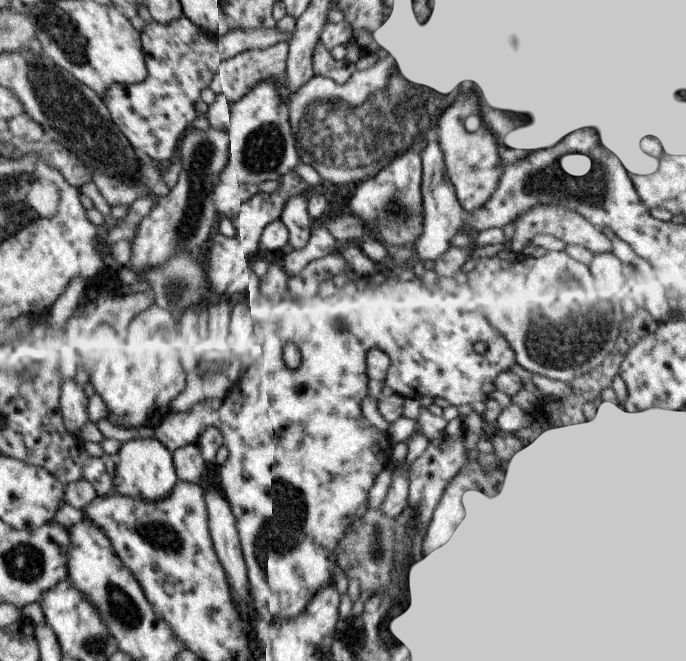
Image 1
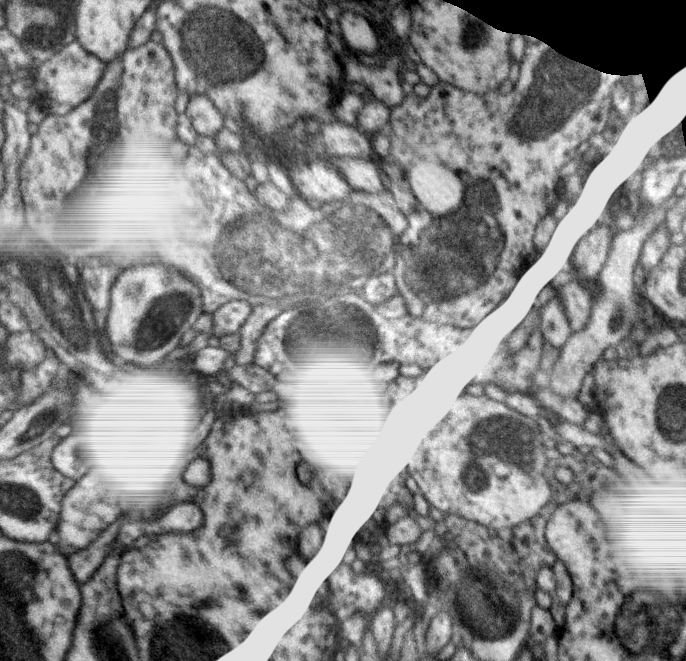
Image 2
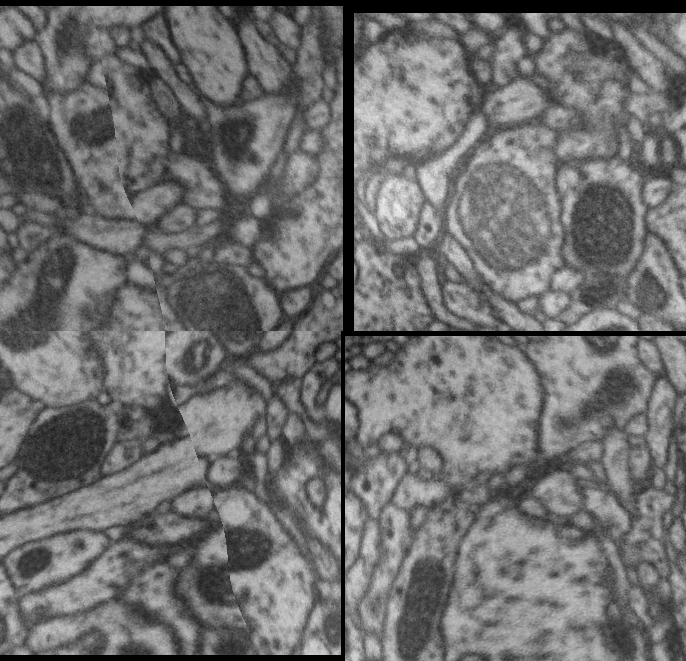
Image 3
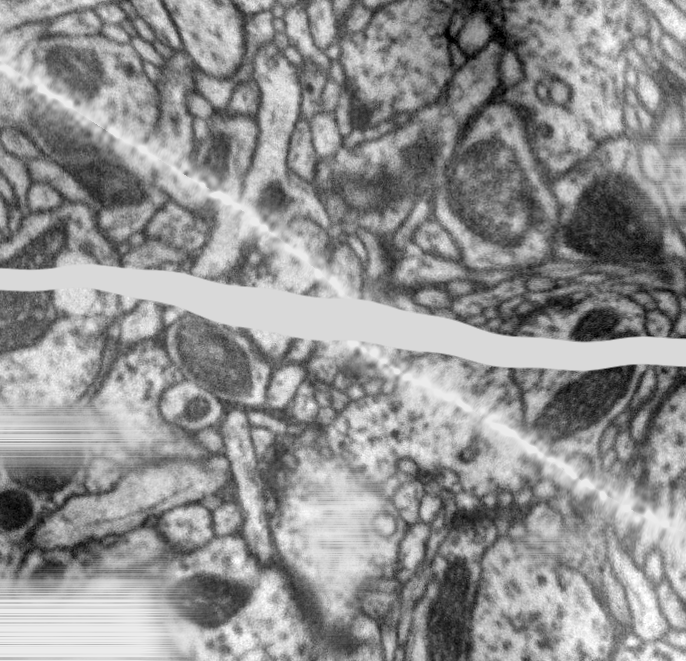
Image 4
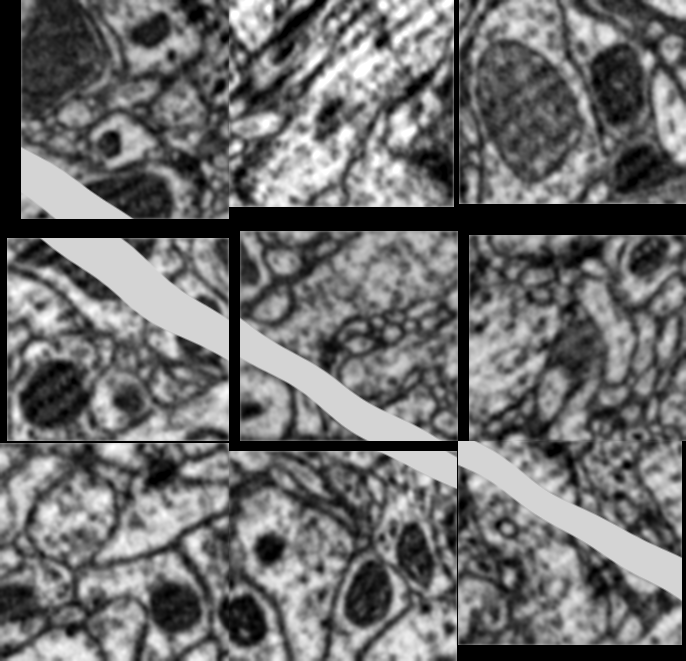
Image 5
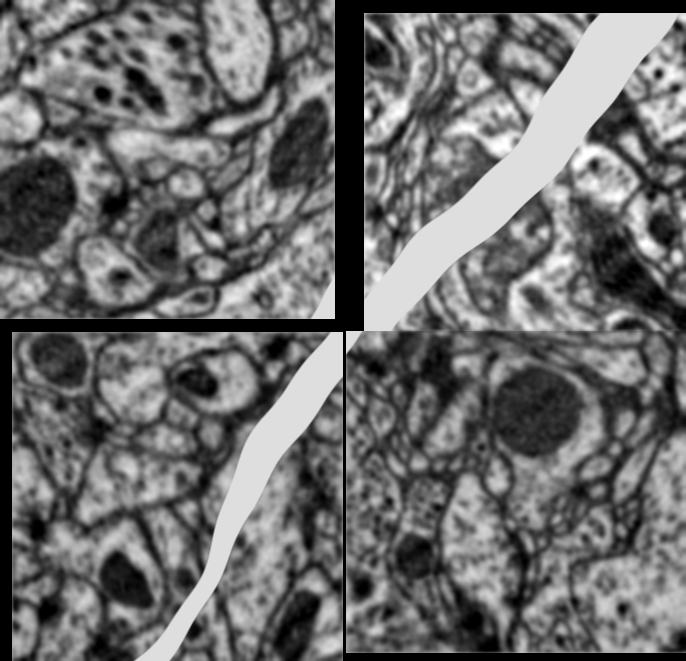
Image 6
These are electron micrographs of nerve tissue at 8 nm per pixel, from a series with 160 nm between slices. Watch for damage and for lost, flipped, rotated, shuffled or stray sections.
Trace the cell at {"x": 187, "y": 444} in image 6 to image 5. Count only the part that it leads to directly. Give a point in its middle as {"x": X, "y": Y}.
{"x": 221, "y": 466}

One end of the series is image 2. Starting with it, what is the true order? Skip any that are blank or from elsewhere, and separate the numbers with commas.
2, 1, 4, 3, 5, 6

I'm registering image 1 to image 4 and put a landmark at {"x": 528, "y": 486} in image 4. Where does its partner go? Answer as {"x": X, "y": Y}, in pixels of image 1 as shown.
{"x": 509, "y": 402}

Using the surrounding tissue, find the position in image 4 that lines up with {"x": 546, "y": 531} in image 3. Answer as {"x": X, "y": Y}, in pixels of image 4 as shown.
{"x": 553, "y": 558}

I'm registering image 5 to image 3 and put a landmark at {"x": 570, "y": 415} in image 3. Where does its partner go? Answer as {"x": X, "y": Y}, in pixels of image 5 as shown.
{"x": 571, "y": 363}

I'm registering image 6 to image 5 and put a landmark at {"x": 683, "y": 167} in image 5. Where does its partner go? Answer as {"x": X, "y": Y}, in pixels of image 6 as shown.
{"x": 649, "y": 293}

